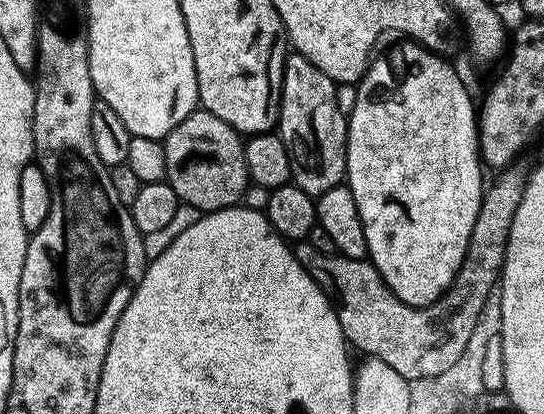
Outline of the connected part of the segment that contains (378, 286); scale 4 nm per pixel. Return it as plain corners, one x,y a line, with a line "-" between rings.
511,164
495,173
494,183
487,185
482,192
482,203
480,204
480,212
476,212
476,224
472,224
472,236
468,240
468,248
464,252
464,260
460,264
460,268
456,272
456,276
452,280
452,284
435,300
431,306
409,306
404,304
395,296
394,293
388,288
388,284
380,276
380,272
374,266
373,262
369,260
363,260
360,258
346,258
343,254
337,252
333,254
325,254
320,252
316,248
312,248
312,244
308,240
302,240
293,247
296,260
301,266
308,272
308,276
312,276
312,280
316,280
316,284
323,290
326,297
330,299
330,303
334,305
334,311
336,316
340,320
340,328
342,329
342,335
346,338
347,343
351,347
354,346
359,350
359,355
367,358
379,358
384,360
384,364
388,364
395,370
400,372
400,376
404,376
408,380
415,378
436,378
439,374
448,372
452,366
460,358
464,352
464,348
468,346
468,336
472,336
472,328
476,326
476,316
480,314
480,308
484,308
484,300
488,300
490,294
495,293
496,287
500,282
500,275
502,273
502,265
506,259
506,245
508,244
508,236
510,235
510,229
512,228
512,220
516,216
516,208
520,208
520,200
524,200
524,192
526,191
526,184
528,181
527,167
518,166
519,164

